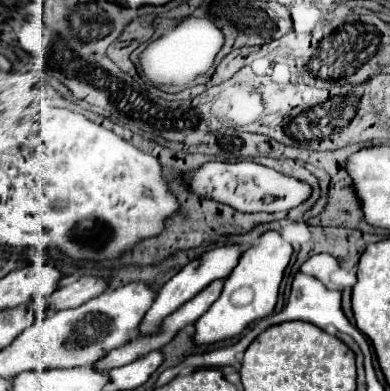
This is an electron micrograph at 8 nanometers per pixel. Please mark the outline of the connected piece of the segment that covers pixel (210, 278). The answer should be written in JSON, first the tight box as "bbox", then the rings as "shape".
{"bbox":[137,245,241,337],"shape":[[[223,245],[223,247],[217,247],[217,249],[211,249],[207,253],[203,253],[199,259],[191,261],[189,265],[185,265],[175,277],[171,277],[161,289],[159,289],[159,295],[153,303],[153,307],[147,311],[139,331],[137,331],[137,337],[139,335],[149,335],[153,331],[157,331],[157,327],[161,325],[161,321],[173,313],[175,309],[179,309],[183,303],[187,303],[189,299],[193,299],[203,287],[207,287],[209,283],[217,281],[217,279],[227,279],[229,273],[233,271],[233,267],[237,265],[237,261],[241,259],[241,245]]]}

